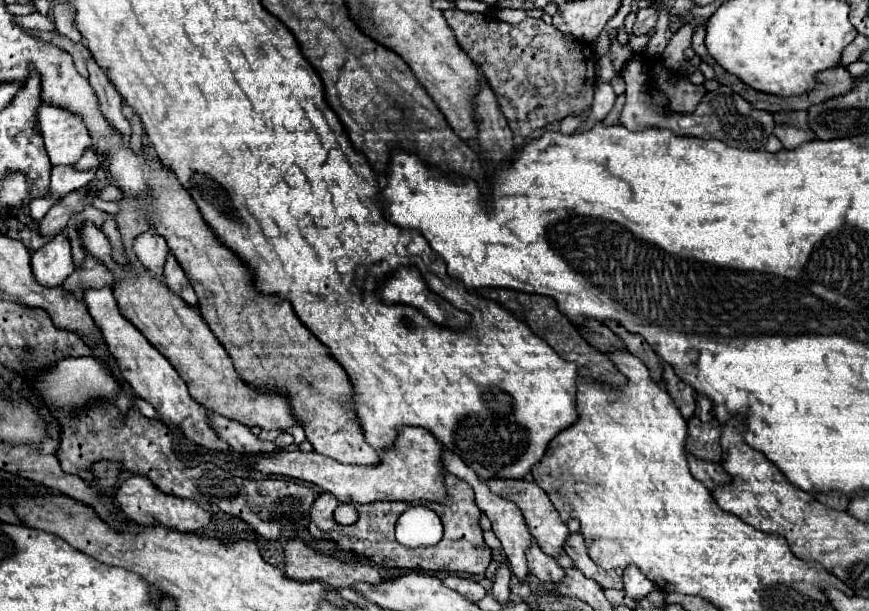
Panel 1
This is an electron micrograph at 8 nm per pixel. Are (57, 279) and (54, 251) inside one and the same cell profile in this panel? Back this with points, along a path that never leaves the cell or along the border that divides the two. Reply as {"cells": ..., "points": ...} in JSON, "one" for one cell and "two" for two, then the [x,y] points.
{"cells":"one","points":[[61,256]]}

